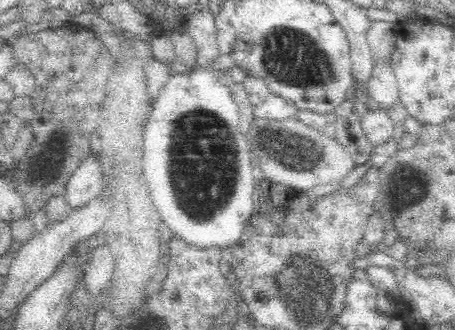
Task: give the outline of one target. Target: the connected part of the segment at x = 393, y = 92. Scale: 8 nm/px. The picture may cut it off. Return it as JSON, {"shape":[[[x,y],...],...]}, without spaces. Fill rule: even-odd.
{"shape":[[[389,62],[375,63],[372,68],[373,76],[370,76],[369,82],[366,84],[368,96],[371,96],[384,111],[388,111],[399,100],[395,76],[387,64]],[[381,64],[385,64],[385,66],[381,66]]]}

